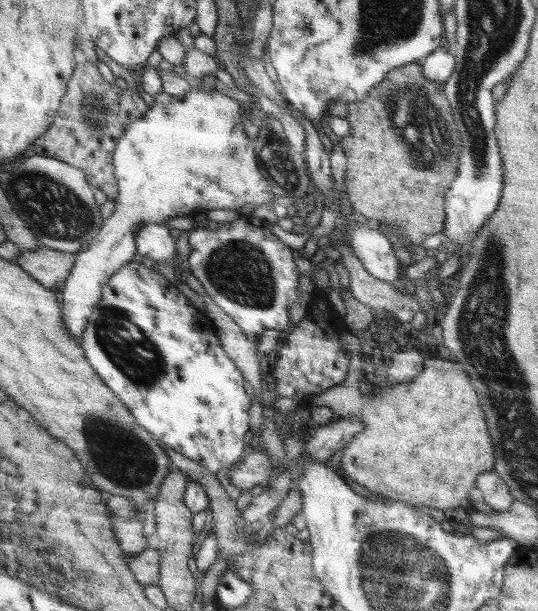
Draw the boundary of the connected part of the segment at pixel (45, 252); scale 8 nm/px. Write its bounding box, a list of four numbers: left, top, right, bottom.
[16,247,76,288]

